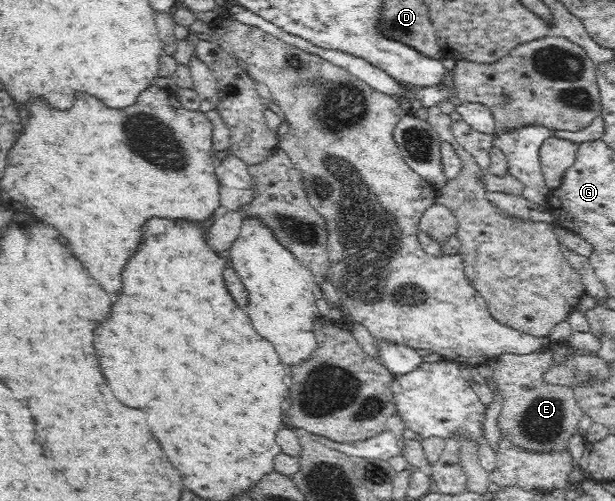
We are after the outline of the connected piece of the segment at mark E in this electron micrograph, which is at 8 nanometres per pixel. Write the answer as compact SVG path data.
M544 347L528 355L505 353L491 359L487 364L494 370L497 390L503 396L503 409L497 418L501 438L513 447L531 450L533 453L557 452L569 446L569 438L577 432L577 422L584 416L576 403L574 390L543 381L543 370L553 365L554 352Z

